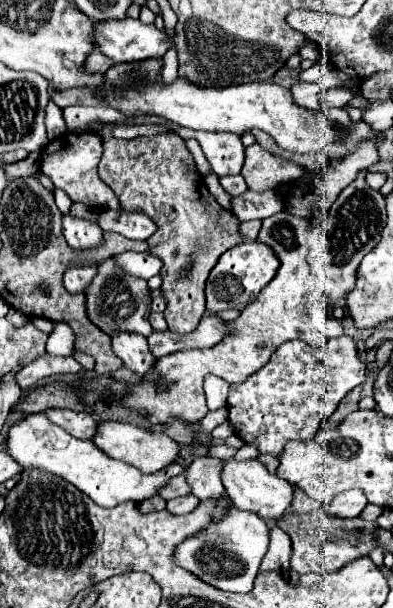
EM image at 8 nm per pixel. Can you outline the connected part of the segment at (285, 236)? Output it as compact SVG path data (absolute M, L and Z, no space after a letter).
M281 210L275 216L263 220L259 242L271 246L281 262L279 272L275 278L261 290L259 298L251 302L243 314L231 322L231 334L215 344L213 348L203 350L181 350L177 354L167 354L165 358L157 358L153 370L149 374L165 378L169 382L165 392L159 392L153 382L137 382L129 386L129 392L121 400L123 406L131 412L143 414L151 424L167 424L173 418L183 418L185 422L197 424L205 416L205 392L203 392L203 378L213 372L227 382L243 382L255 370L267 364L269 356L287 340L305 340L311 346L323 346L321 334L311 326L307 316L303 314L307 296L313 292L313 278L307 266L309 254L309 218L297 218Z

